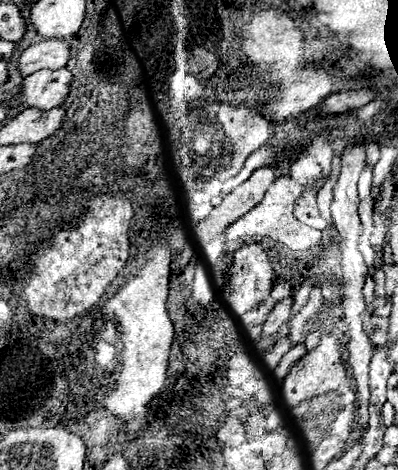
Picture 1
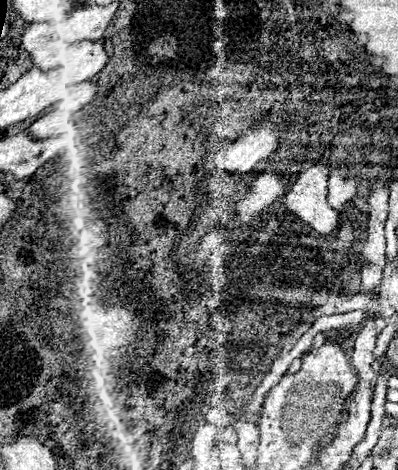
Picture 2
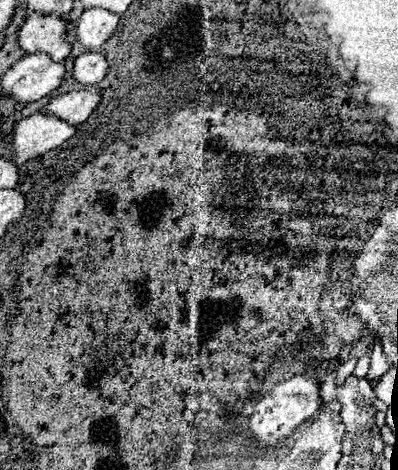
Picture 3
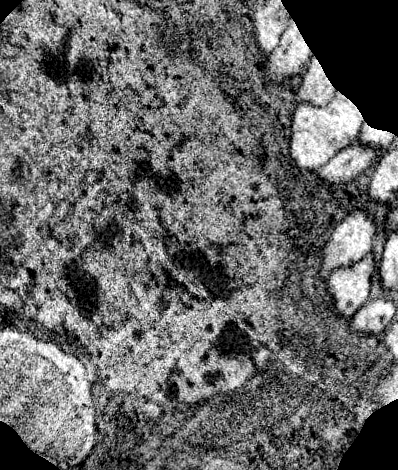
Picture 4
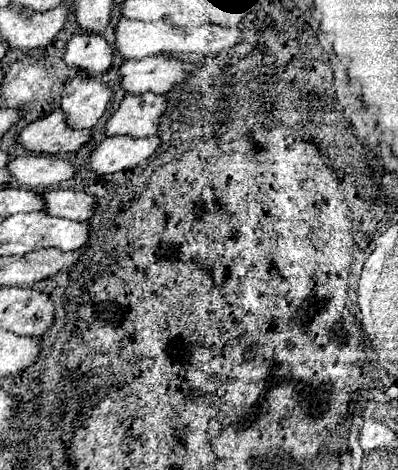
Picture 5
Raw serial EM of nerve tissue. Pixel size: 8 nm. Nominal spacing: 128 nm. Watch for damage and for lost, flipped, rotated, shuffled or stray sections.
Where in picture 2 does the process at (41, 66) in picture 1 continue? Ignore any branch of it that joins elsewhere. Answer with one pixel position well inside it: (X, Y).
(91, 23)

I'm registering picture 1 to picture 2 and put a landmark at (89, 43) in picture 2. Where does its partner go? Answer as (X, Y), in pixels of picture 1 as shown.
(70, 68)

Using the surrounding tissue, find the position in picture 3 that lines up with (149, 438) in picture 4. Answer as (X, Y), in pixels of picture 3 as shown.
(362, 155)

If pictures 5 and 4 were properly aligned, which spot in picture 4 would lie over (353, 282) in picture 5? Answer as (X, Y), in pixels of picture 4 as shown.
(78, 354)

